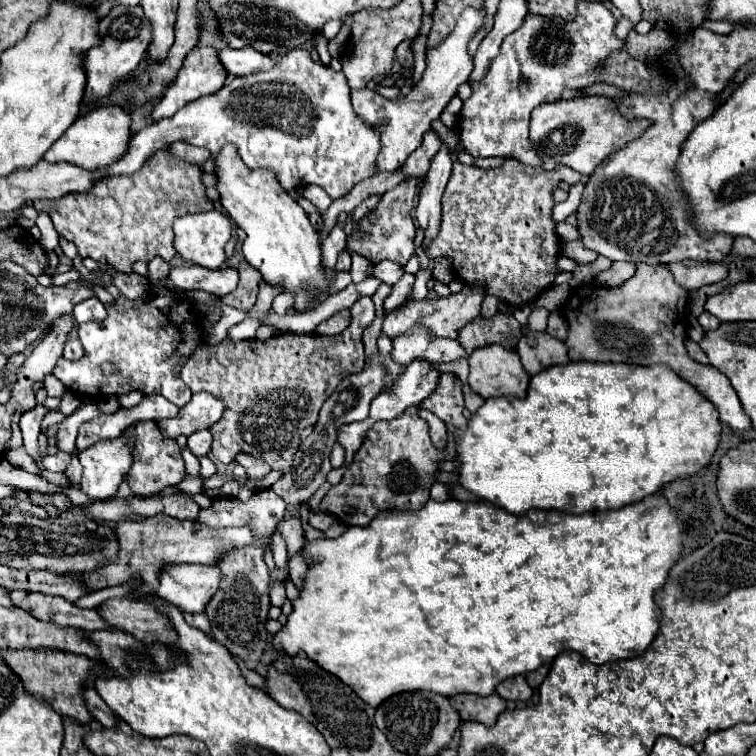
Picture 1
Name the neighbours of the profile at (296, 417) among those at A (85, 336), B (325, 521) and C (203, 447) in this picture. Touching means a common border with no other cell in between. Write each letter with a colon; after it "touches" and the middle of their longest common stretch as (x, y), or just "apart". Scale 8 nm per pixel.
A: touches (193, 352)
B: apart
C: touches (212, 439)

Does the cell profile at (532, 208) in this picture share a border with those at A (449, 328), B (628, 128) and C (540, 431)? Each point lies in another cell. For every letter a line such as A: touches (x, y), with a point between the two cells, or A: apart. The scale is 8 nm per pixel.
A: touches (480, 286)
B: touches (565, 165)
C: apart

